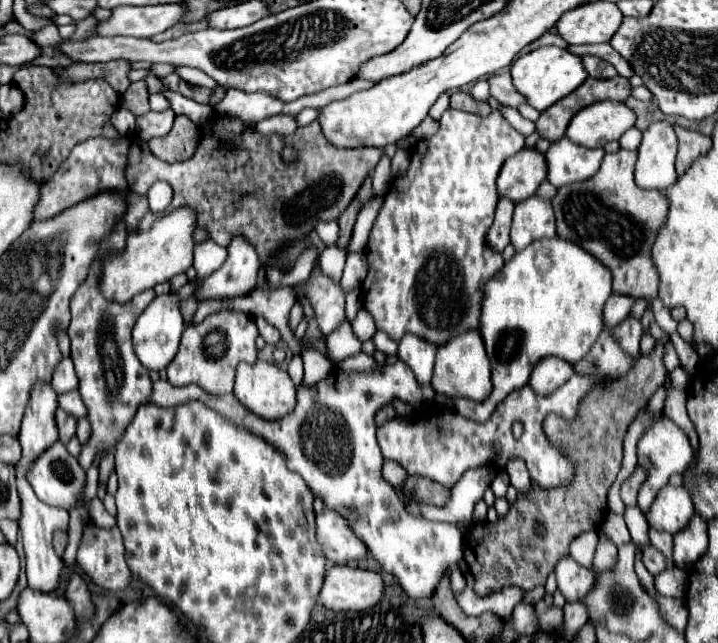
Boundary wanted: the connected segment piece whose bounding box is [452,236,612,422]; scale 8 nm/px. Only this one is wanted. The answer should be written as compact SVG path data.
M542 238L504 264L486 284L482 302L482 338L492 364L492 394L482 400L452 398L456 410L474 420L486 422L496 406L530 378L530 368L540 358L558 356L570 364L582 360L598 340L604 320L604 302L612 294L610 270L578 244L562 238Z

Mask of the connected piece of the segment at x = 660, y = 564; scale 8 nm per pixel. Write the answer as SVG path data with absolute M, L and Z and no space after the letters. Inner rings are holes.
M654 546L642 548L642 562L644 562L646 570L648 570L652 576L660 574L660 572L666 568L666 560L664 560L662 552L658 552Z

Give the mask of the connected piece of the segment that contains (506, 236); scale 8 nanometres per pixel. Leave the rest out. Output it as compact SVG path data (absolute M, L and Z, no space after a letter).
M506 198L498 200L496 206L496 218L494 224L488 232L488 244L496 250L502 252L508 244L510 244L510 224L512 224L512 212L514 212L514 204Z

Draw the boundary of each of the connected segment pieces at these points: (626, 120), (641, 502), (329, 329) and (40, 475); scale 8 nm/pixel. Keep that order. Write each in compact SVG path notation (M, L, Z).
M604 100L604 102L596 102L592 106L586 106L582 108L568 124L568 130L566 130L566 136L570 140L574 140L576 144L582 144L586 148L604 148L606 142L612 142L612 140L618 140L626 130L634 128L634 122L636 122L636 112L632 108L628 108L626 104L622 102L612 102L612 100Z
M662 418L662 420L658 420L658 424L652 424L648 428L648 432L638 440L638 464L648 472L648 478L638 492L638 506L644 514L650 508L652 500L656 498L658 490L666 486L668 478L672 474L682 474L688 468L688 464L692 462L692 458L694 458L694 450L690 446L688 436L670 418Z
M314 268L306 286L306 296L314 306L316 320L324 336L332 334L346 320L344 292L338 284L326 278L320 268Z
M56 442L56 444L52 444L52 446L34 462L34 466L32 466L30 474L28 474L28 480L30 480L36 496L38 496L42 502L46 502L46 504L50 504L50 506L60 506L60 508L70 510L70 508L76 506L78 498L80 498L82 492L84 492L86 472L84 472L84 468L80 466L78 458L72 456L60 442Z

